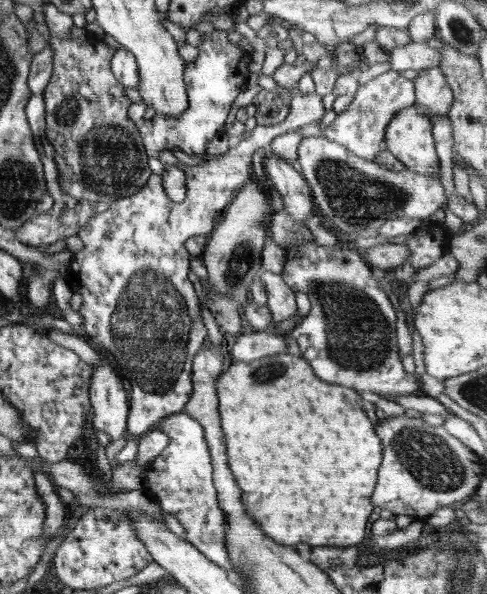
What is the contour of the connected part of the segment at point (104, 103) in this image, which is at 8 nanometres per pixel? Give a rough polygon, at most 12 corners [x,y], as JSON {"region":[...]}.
{"region":[[52,35],[62,191],[110,204],[152,170],[100,36]]}

